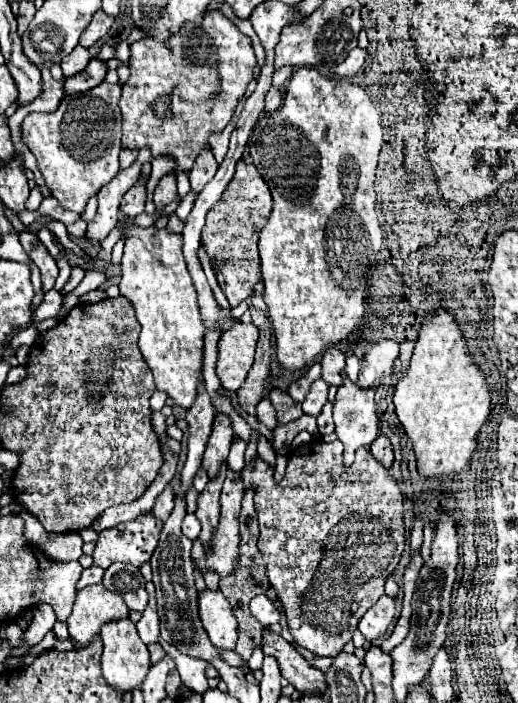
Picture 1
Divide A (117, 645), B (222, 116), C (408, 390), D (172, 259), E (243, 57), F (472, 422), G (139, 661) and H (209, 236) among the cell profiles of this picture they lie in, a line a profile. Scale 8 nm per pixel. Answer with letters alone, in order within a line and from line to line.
A G
B E
C F
D
H

